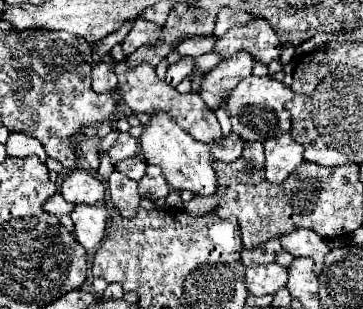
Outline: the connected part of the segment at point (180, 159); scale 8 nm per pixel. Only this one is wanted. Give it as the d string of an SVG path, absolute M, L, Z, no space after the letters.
M156 112L150 116L150 122L144 124L144 132L140 136L140 148L148 164L162 168L162 174L172 188L190 190L196 196L212 196L216 190L216 174L212 162L214 160L230 162L238 158L238 152L242 152L244 148L244 140L238 134L230 132L228 136L222 138L222 142L204 144L194 140L188 132L184 132L170 116L166 116L164 112Z

